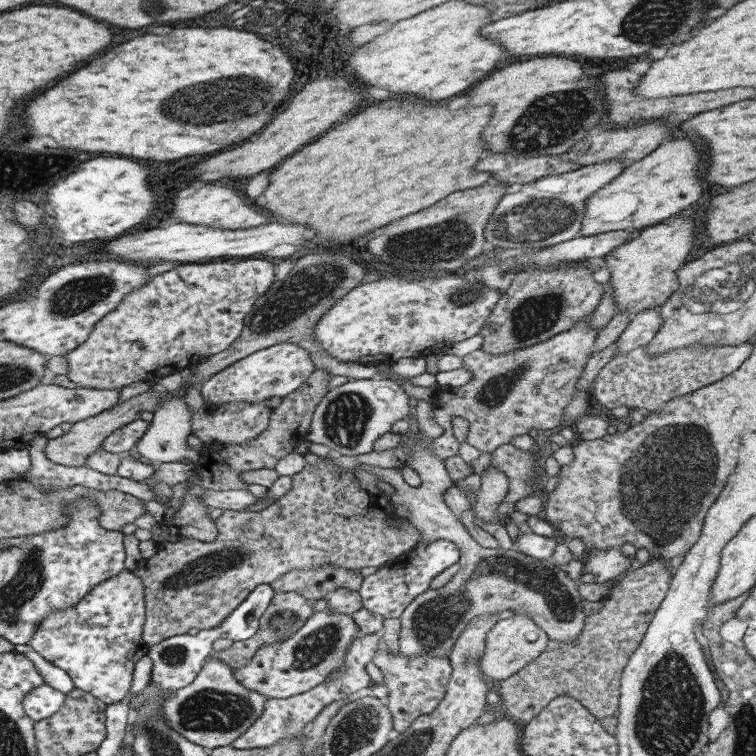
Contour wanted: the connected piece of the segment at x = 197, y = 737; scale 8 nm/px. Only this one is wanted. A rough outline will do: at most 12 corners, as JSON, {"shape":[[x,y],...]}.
{"shape":[[206,659],[158,691],[168,728],[208,750],[232,745],[270,699]]}

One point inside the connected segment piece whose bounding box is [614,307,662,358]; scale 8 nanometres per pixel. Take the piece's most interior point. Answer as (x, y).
(640, 330)

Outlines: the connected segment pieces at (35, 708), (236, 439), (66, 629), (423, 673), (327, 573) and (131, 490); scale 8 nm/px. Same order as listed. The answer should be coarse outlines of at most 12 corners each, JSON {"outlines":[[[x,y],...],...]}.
{"outlines":[[[46,684],[23,698],[32,721],[50,718],[65,693]],[[263,402],[205,404],[191,418],[204,443],[246,444],[267,430]],[[124,568],[50,613],[29,645],[107,705],[149,649]],[[392,654],[373,662],[400,734],[446,694],[449,657]],[[328,563],[291,570],[269,585],[314,607],[337,588],[358,590],[360,569]],[[48,439],[28,446],[30,468],[21,480],[36,486],[119,490],[143,501],[156,493],[148,480],[107,475],[84,465],[47,459]]]}

